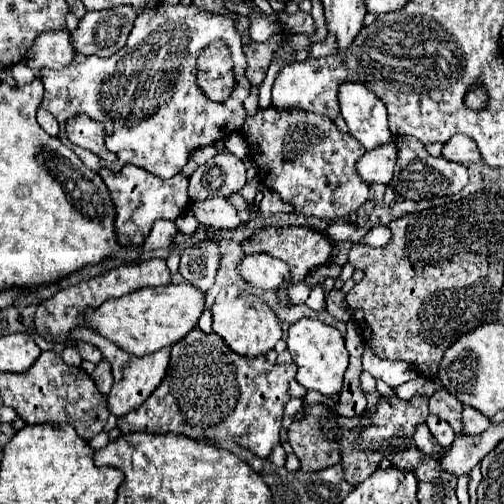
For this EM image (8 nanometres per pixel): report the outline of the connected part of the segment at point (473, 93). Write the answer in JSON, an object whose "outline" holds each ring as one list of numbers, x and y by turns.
{"outline":[[476,83,474,87,468,89,464,101,466,101,466,105,468,105,470,109,480,111,480,109,484,109,486,103,488,103,488,93,486,93,486,89,484,89,480,83]]}

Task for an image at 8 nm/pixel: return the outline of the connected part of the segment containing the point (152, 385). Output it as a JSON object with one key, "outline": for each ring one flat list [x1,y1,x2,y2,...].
{"outline":[[78,327,71,332,72,338,82,341,88,341,88,343,94,343,98,345,98,349,102,351,102,355,110,361,112,365,112,375,114,375,114,385,112,385,112,391,108,395,108,409,112,415,116,417,124,417,126,413,130,413,132,409,140,407,148,397,150,393,160,385,164,373,166,373,166,367,168,367,168,359,170,359,170,349,160,349,158,353,150,353,150,355,144,355,144,357,136,357,132,353,126,353,122,351,120,347,116,347,114,343,110,343,108,339,102,339,96,331,90,331,90,329]]}

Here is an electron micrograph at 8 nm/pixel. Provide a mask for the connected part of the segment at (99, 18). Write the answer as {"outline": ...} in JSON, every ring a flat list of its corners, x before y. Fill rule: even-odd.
{"outline":[[124,7,114,11,86,13,72,35,76,53,110,57,126,45,128,33,140,15,140,9]]}

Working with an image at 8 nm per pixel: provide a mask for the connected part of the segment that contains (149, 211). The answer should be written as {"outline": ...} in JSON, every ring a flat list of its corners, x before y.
{"outline":[[124,165,120,173,112,173,110,169,100,169,98,175,102,177,102,181,108,187,108,193,114,201,114,227,116,227,116,241,120,243,120,247,124,245,142,245,154,225,154,221,158,219,170,219,174,221,176,217,180,217,188,203,188,179,178,173,170,179,160,179,154,177,152,173,146,173,146,169,138,169,134,165]]}

